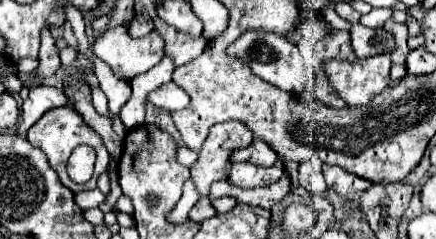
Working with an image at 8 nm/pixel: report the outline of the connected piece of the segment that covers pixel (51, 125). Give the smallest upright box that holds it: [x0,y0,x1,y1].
[26,107,110,193]

